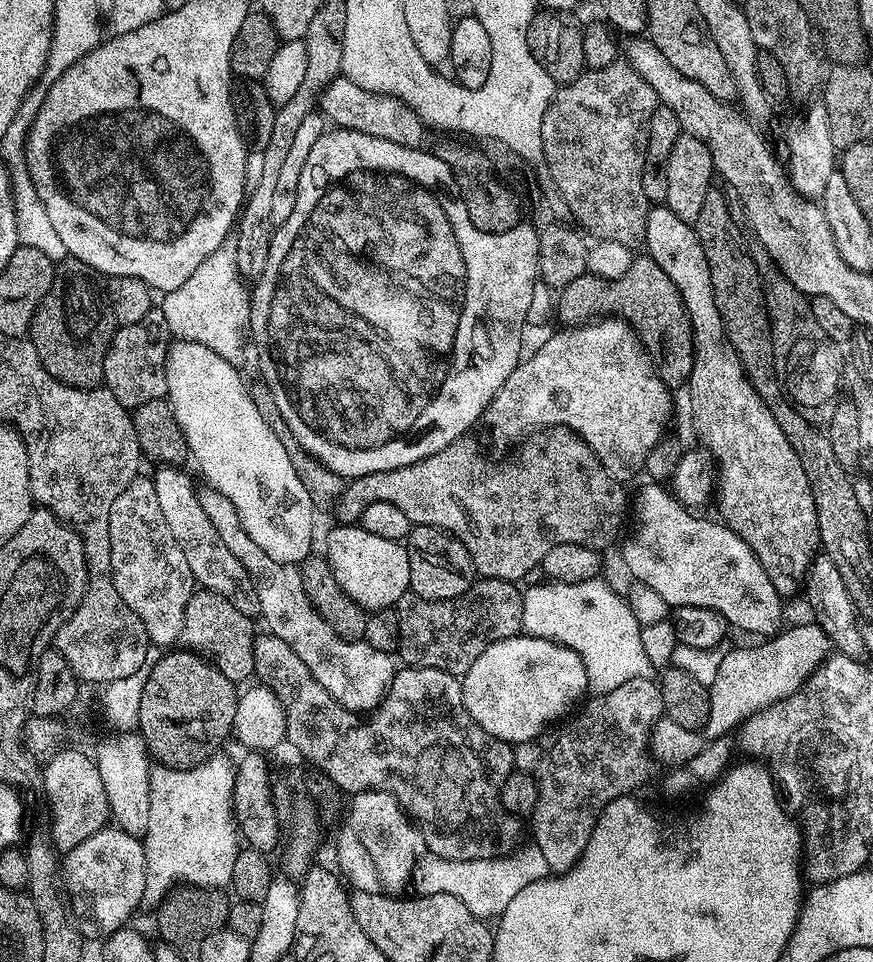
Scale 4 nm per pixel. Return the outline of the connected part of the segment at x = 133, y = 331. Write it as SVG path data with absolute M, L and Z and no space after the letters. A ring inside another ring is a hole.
M160 310L148 312L146 318L141 318L139 322L119 325L104 359L103 387L112 391L114 398L118 398L118 402L129 410L142 406L142 402L165 399L168 395L166 358L168 345L173 340L172 331Z

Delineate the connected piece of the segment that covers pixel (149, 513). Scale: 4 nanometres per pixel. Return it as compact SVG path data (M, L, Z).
M136 475L130 486L126 486L126 490L122 490L118 498L114 498L114 506L110 506L112 581L116 587L116 595L120 596L141 618L151 643L156 646L161 646L160 644L172 646L179 641L186 602L190 602L192 593L197 591L198 585L190 565L186 562L186 554L182 554L182 546L174 542L174 534L170 534L170 526L166 526L166 514L162 514L162 506L158 503L155 479L151 475L144 475Z

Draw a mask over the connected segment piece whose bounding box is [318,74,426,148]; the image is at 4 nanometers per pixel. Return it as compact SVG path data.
M342 74L328 83L328 87L321 92L318 108L331 123L333 120L336 128L349 128L355 132L370 134L374 138L386 138L386 142L398 142L398 146L407 148L419 148L425 143L426 126L418 118L418 114L414 114L393 96L362 90L362 86L350 82Z

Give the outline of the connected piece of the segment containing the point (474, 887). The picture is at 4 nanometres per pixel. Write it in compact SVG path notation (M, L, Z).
M534 846L519 848L483 860L443 860L440 856L425 855L418 865L419 891L426 896L454 894L454 898L470 906L475 916L498 918L506 910L506 906L510 906L518 890L544 879L550 872L546 866L546 858L542 858L542 850Z

